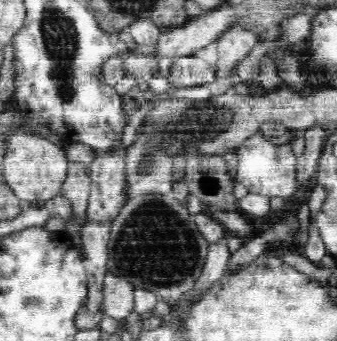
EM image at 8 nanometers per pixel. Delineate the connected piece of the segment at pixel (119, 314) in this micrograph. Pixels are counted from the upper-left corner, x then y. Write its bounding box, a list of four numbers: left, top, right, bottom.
[103,269,135,321]

